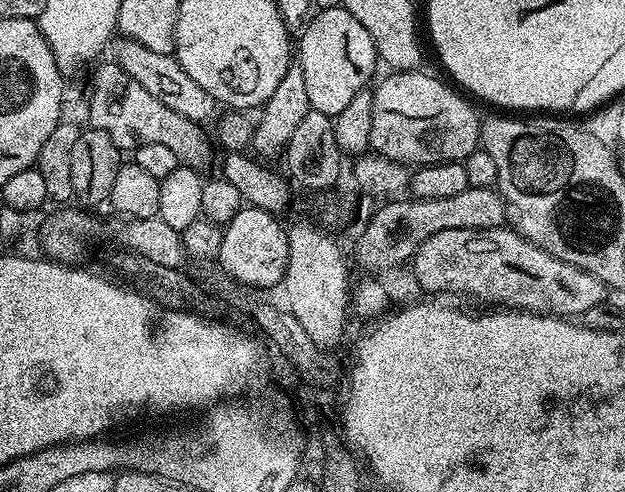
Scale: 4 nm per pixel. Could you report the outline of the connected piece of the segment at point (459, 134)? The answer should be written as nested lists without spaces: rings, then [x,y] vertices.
[[[393,71],[388,74],[390,77],[376,82],[377,89],[372,90],[373,118],[369,136],[372,152],[406,167],[441,165],[445,161],[464,162],[481,145],[482,114],[477,114],[452,84],[444,85],[439,78],[421,72]]]

